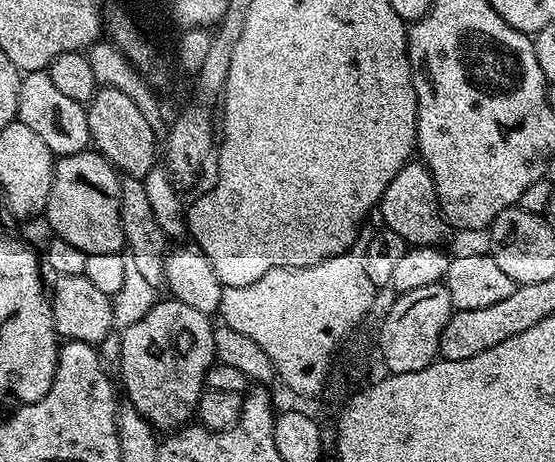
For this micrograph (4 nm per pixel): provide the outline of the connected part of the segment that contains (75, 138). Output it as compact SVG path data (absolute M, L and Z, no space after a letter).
M31 70L23 77L17 121L28 124L32 132L39 134L55 156L79 154L91 145L86 106L71 100L69 96L63 96L56 84L52 84L46 70Z

